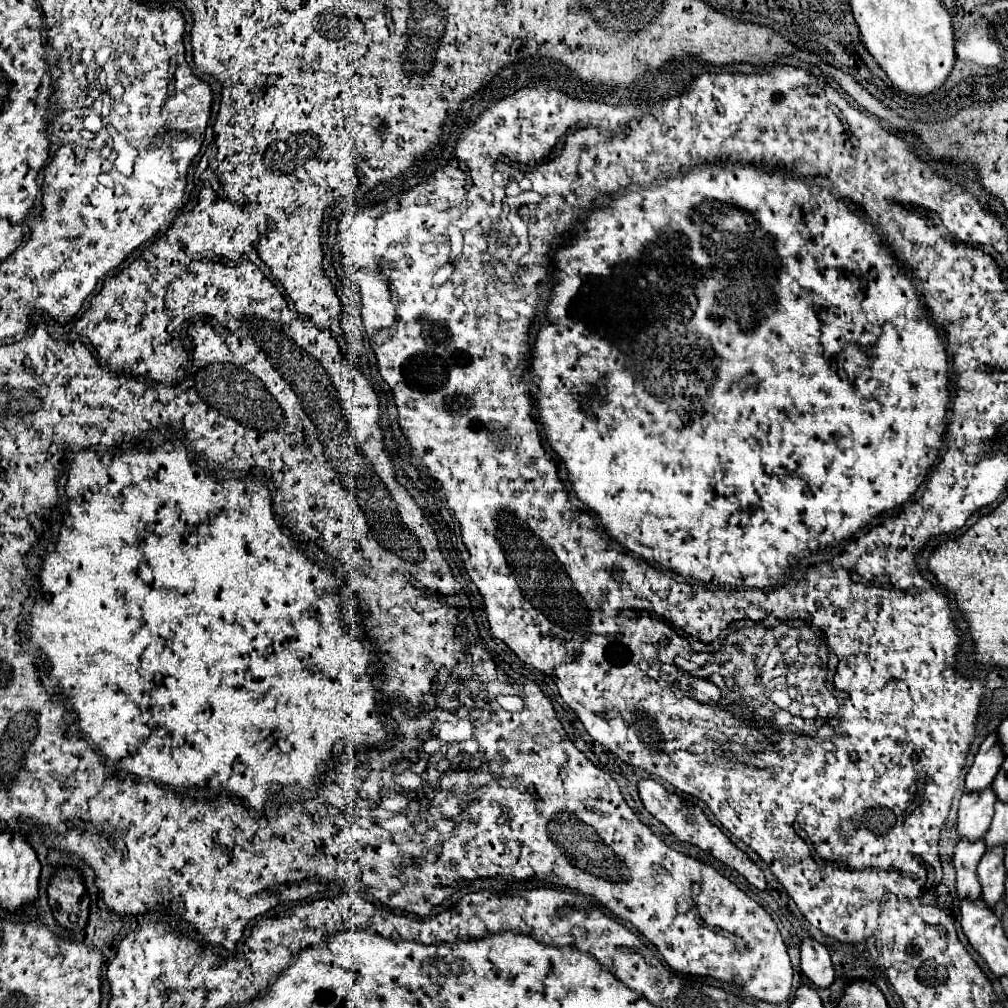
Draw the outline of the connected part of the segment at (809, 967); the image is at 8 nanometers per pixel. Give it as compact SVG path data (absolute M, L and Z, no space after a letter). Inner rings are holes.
M805 937L801 941L801 971L817 985L817 987L829 987L833 983L835 971L831 965L829 951L815 939Z

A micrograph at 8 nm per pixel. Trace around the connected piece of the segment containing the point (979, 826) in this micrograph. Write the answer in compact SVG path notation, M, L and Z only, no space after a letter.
M993 787L983 791L965 791L959 805L959 835L969 841L983 839L993 819L993 803L995 803Z

